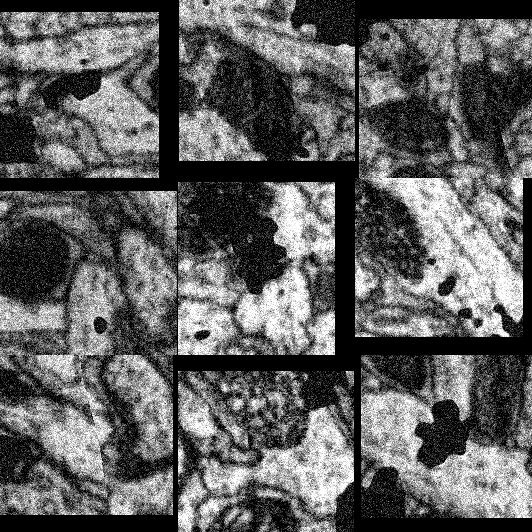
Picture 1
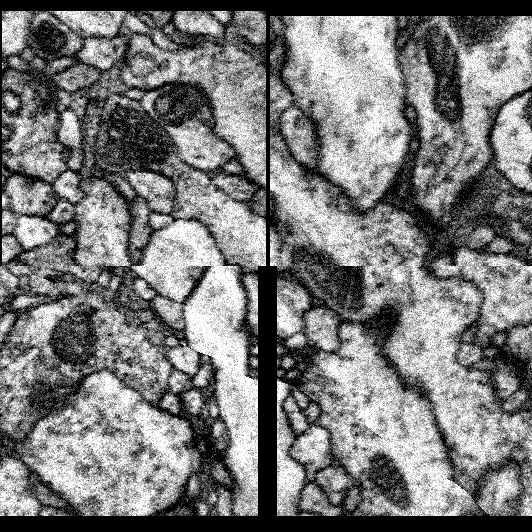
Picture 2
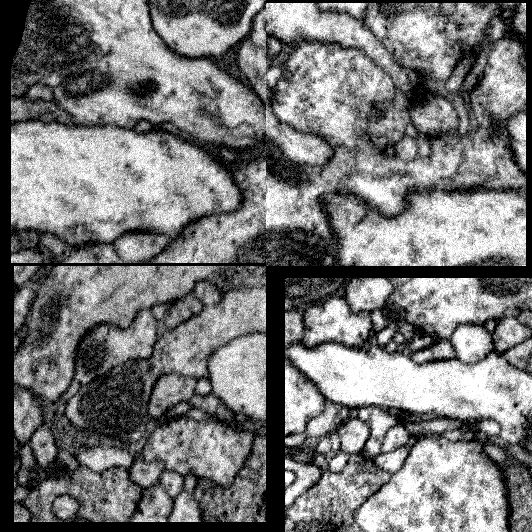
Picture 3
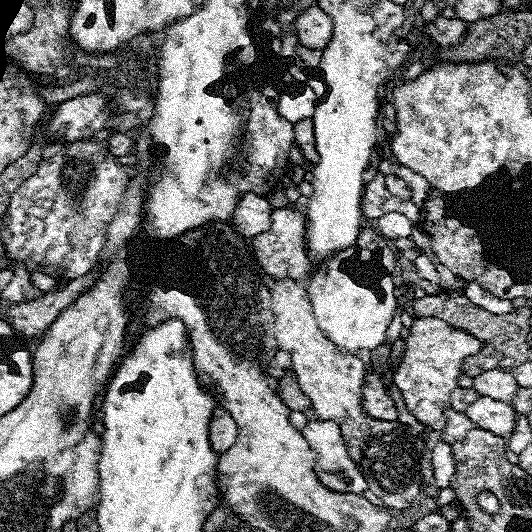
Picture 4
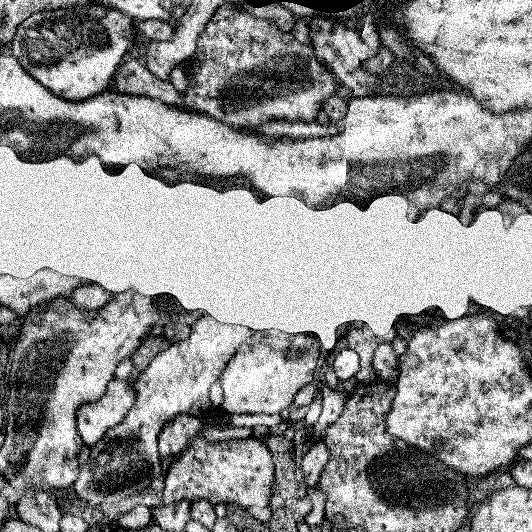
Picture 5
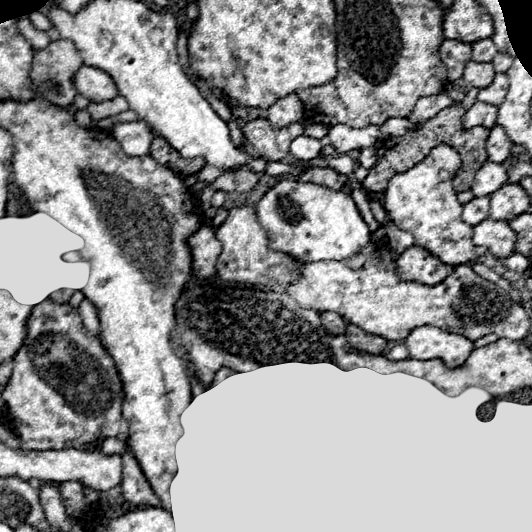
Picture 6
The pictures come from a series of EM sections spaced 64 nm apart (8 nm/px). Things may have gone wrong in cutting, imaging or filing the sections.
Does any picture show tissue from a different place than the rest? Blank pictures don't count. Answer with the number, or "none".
1

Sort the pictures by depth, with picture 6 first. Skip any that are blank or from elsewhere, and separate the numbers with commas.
6, 5, 4, 3, 2

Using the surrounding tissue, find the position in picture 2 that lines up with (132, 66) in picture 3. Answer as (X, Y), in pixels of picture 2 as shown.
(466, 86)

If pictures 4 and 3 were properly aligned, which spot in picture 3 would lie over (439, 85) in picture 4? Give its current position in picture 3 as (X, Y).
(489, 484)

